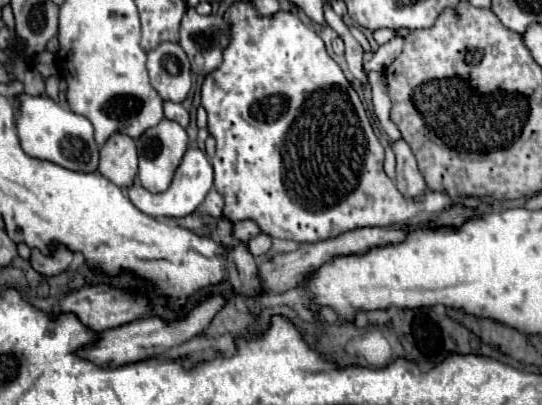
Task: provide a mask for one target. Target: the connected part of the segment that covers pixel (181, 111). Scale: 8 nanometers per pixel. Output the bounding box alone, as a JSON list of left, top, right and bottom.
[164,102,190,128]

